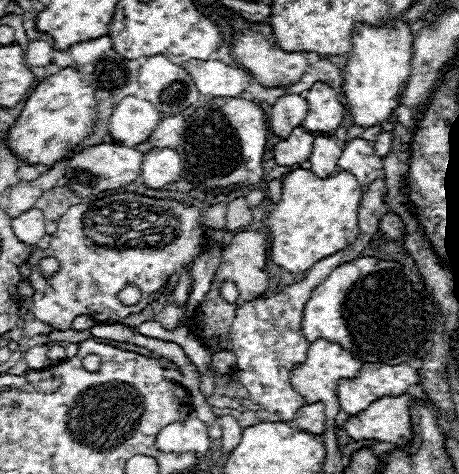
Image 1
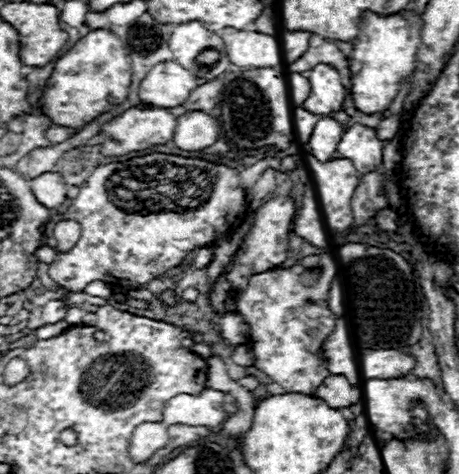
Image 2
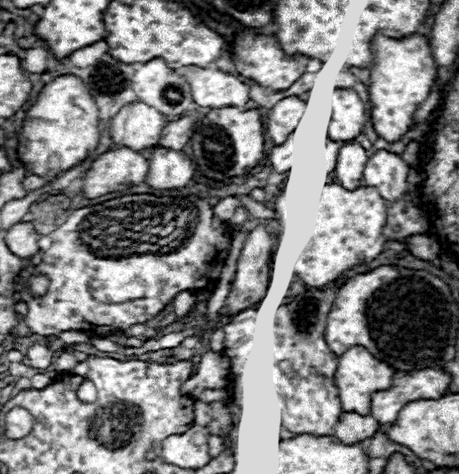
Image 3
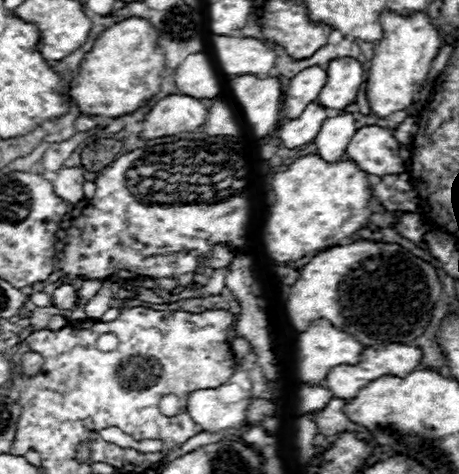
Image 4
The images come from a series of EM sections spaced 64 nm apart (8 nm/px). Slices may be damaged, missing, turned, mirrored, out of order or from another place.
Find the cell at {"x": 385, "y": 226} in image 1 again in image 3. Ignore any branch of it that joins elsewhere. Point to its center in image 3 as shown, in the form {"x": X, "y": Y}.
{"x": 425, "y": 248}

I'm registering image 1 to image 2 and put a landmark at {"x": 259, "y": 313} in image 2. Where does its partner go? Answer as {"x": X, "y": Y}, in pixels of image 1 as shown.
{"x": 240, "y": 342}

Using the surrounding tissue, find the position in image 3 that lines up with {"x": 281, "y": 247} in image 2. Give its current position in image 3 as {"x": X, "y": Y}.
{"x": 264, "y": 283}

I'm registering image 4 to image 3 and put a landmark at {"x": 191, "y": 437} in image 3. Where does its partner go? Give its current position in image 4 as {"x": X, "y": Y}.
{"x": 223, "y": 392}

